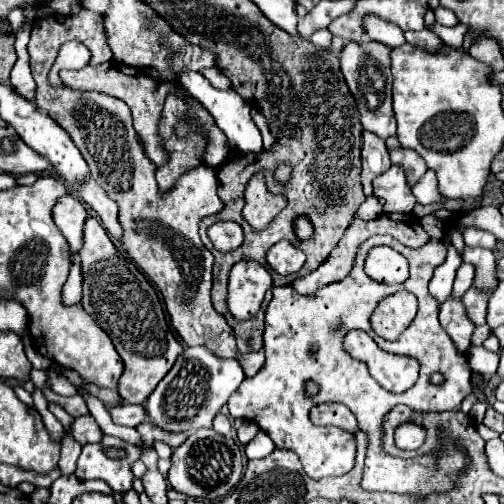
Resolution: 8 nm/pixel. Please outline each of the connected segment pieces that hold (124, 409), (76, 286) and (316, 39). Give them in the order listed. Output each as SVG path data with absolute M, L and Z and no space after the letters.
M120 404L116 408L110 408L110 414L116 424L124 424L124 426L136 426L148 420L148 416L144 414L144 406L136 406L136 404Z
M74 262L72 268L70 268L70 274L68 274L68 280L62 288L62 298L64 298L64 304L76 304L80 294L82 294L82 266L80 262Z
M318 30L314 36L312 36L312 44L320 50L330 50L332 48L332 34L328 30Z

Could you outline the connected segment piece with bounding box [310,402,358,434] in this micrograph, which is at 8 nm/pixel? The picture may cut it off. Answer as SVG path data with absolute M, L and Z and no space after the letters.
M326 402L326 404L318 404L312 412L310 412L310 418L316 426L340 426L338 420L348 420L350 430L354 434L354 430L358 430L356 426L356 418L352 416L352 412L344 406L344 404L336 404L336 402Z

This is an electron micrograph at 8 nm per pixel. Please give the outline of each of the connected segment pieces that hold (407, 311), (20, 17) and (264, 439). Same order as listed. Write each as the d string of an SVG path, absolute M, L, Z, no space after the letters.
M407 291L397 292L386 297L370 318L374 332L384 340L394 340L416 316L417 299Z
M14 10L14 12L10 12L8 14L8 20L10 20L10 26L12 26L12 36L16 38L16 34L22 30L22 26L24 26L24 22L26 22L26 18L24 18L24 14L18 10Z
M258 430L258 434L254 436L254 440L252 442L248 442L246 444L246 456L248 458L264 458L268 452L272 452L276 446L274 446L274 442L262 432L262 430Z

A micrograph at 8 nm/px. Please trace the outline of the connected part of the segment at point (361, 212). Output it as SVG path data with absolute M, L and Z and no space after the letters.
M370 196L370 198L366 198L366 202L358 208L356 218L364 220L364 222L370 222L370 220L378 218L378 214L382 214L382 206L380 206L380 202L378 202L374 196Z

